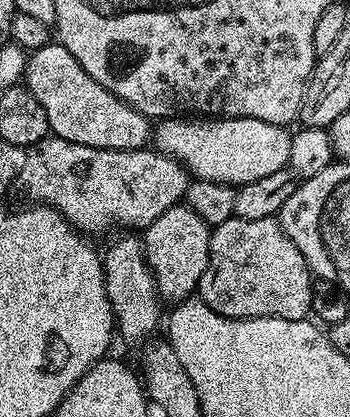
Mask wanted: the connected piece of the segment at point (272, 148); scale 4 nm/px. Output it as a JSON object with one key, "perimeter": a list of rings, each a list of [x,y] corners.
{"perimeter":[[[177,115],[163,118],[154,129],[155,148],[179,161],[193,178],[233,187],[254,183],[285,168],[291,142],[292,133],[285,126],[249,117]]]}

